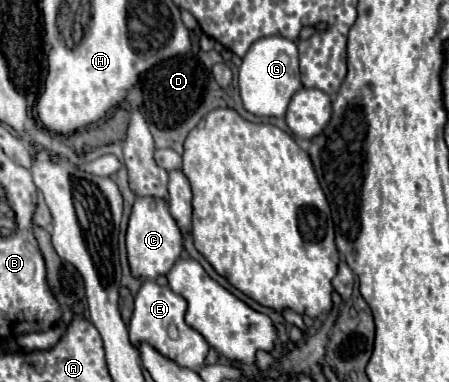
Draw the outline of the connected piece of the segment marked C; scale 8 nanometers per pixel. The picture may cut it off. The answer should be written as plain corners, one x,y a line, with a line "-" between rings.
154,196
136,198
128,222
126,232
126,248
128,248
128,262
130,270
138,278
156,280
156,276
166,274
174,262
182,254
182,230
170,214
168,200
156,200

